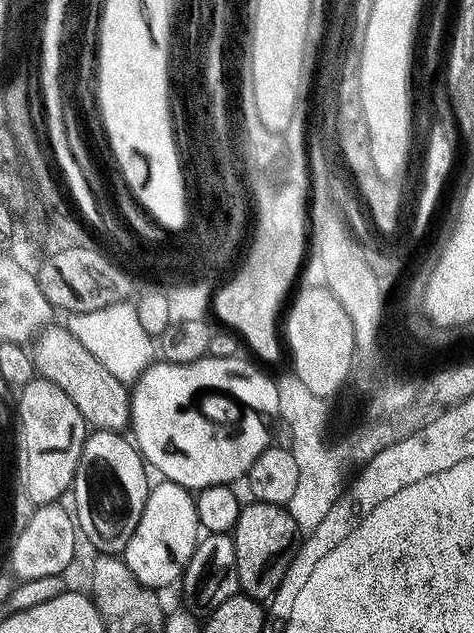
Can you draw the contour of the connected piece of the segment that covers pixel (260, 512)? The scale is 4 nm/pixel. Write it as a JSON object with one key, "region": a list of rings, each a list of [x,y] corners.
{"region":[[[250,501],[242,505],[231,535],[235,542],[238,589],[258,602],[272,599],[300,548],[301,535],[291,514],[284,505]]]}

